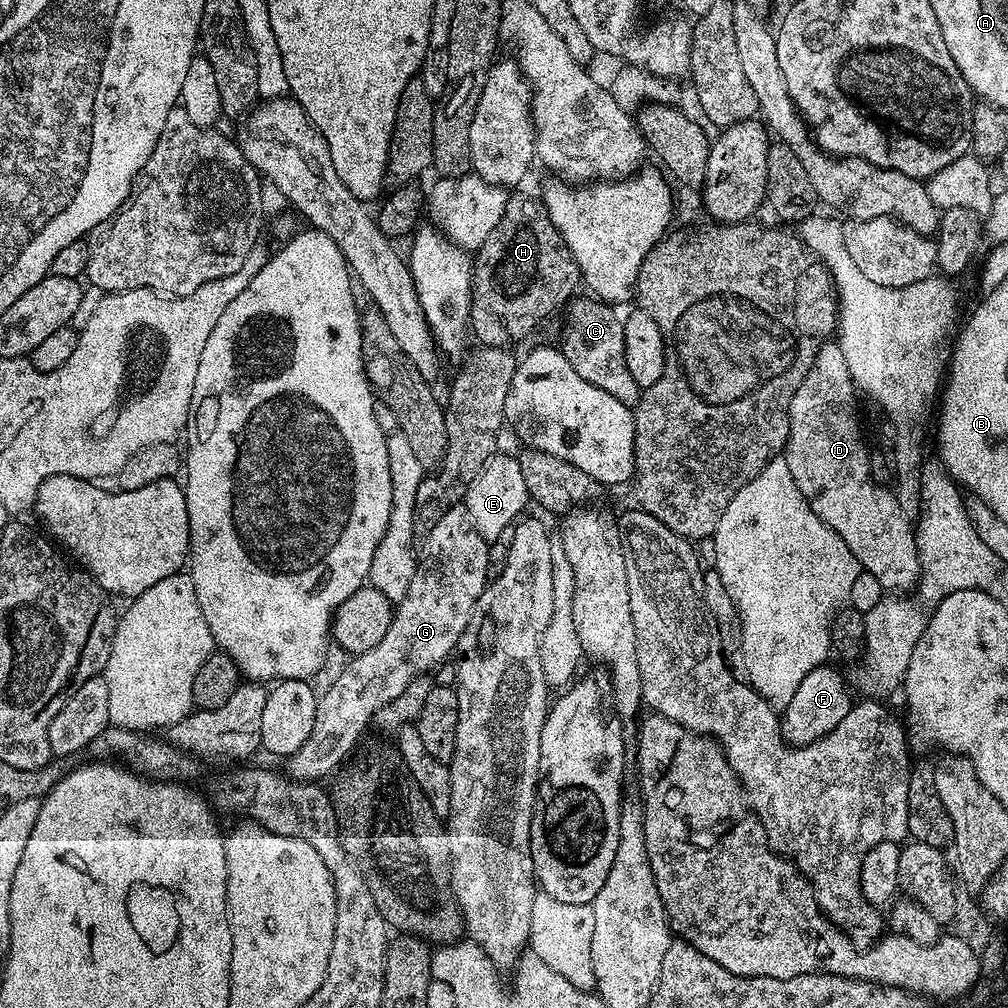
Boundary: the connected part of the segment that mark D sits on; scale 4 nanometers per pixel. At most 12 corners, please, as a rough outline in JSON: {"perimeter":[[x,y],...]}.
{"perimeter":[[839,343],[790,393],[782,453],[885,593],[920,583],[914,520],[871,480]]}

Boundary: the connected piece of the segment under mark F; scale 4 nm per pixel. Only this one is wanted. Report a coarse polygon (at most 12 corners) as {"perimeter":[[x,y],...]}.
{"perimeter":[[825,662],[779,713],[794,748],[818,742],[850,714],[843,674]]}

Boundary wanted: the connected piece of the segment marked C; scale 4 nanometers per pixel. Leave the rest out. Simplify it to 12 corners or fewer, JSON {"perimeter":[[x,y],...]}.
{"perimeter":[[580,294],[567,305],[564,357],[590,386],[632,406],[624,322]]}

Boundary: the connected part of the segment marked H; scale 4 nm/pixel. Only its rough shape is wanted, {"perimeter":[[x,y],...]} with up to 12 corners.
{"perimeter":[[543,203],[474,252],[471,335],[530,335],[581,284]]}

